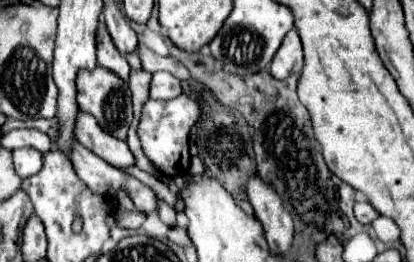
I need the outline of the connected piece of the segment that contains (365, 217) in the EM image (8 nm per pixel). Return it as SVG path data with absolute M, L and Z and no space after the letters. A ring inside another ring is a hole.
M360 201L354 203L354 215L360 223L372 223L378 217L378 213L370 203L360 203Z

